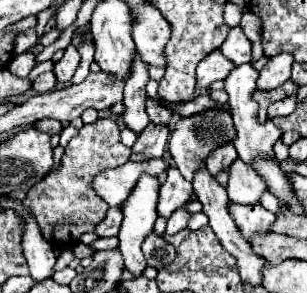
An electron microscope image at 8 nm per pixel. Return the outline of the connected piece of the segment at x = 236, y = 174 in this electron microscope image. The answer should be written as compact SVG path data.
M237 158L237 162L233 162L233 166L229 168L229 200L235 204L259 204L265 190L267 186L265 182L261 182L261 178L257 178L257 172Z

